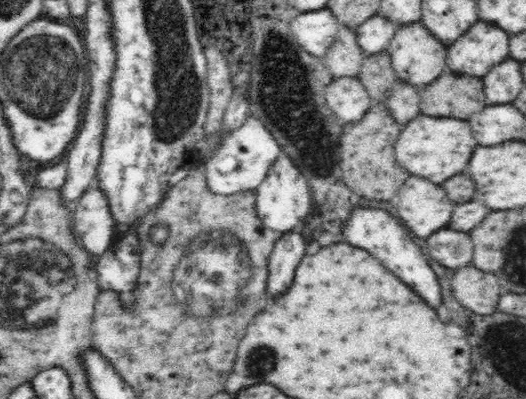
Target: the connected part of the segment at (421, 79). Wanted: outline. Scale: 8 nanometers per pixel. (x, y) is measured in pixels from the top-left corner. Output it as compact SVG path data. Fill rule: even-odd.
M419 23L403 25L397 29L391 45L388 45L389 56L391 56L391 67L397 73L397 77L405 79L411 85L429 85L435 81L443 69L445 69L445 57L447 49L441 45L441 41L433 37L428 29Z

